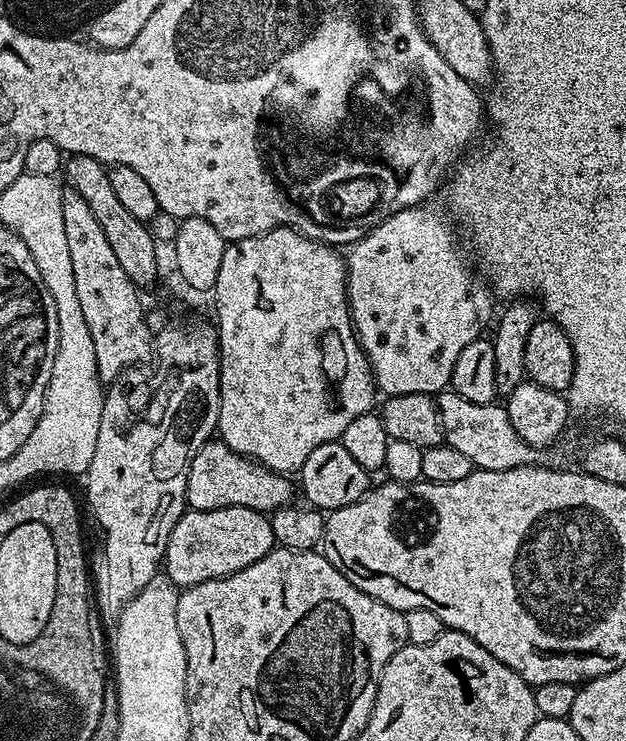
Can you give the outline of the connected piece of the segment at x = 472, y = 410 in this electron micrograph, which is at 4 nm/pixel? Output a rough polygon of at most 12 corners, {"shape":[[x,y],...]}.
{"shape":[[435,397],[444,443],[476,470],[537,463],[507,407]]}

